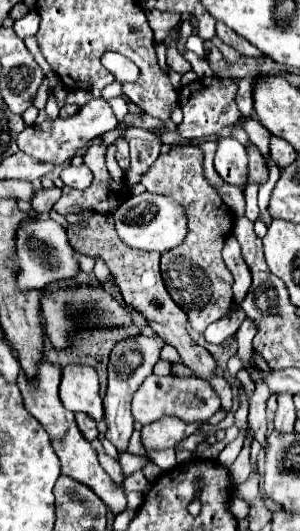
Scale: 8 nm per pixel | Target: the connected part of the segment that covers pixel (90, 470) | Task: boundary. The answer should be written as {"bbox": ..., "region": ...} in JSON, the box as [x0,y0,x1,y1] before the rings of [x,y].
{"bbox":[18,362,128,514],"region":[[[44,362],[40,366],[36,382],[28,382],[28,378],[26,378],[24,372],[20,372],[20,376],[18,376],[18,386],[20,386],[22,396],[24,396],[24,406],[40,422],[40,426],[48,432],[50,442],[52,442],[52,448],[54,448],[56,456],[60,458],[62,474],[74,478],[80,484],[86,484],[112,510],[112,514],[120,514],[120,512],[126,510],[126,504],[128,504],[126,494],[124,494],[124,488],[120,488],[118,484],[114,484],[112,478],[108,478],[108,474],[100,466],[98,456],[96,456],[96,450],[80,434],[78,426],[74,422],[74,414],[68,412],[62,406],[62,402],[58,398],[58,384],[60,384],[60,368],[56,364],[50,364],[50,362]]]}

